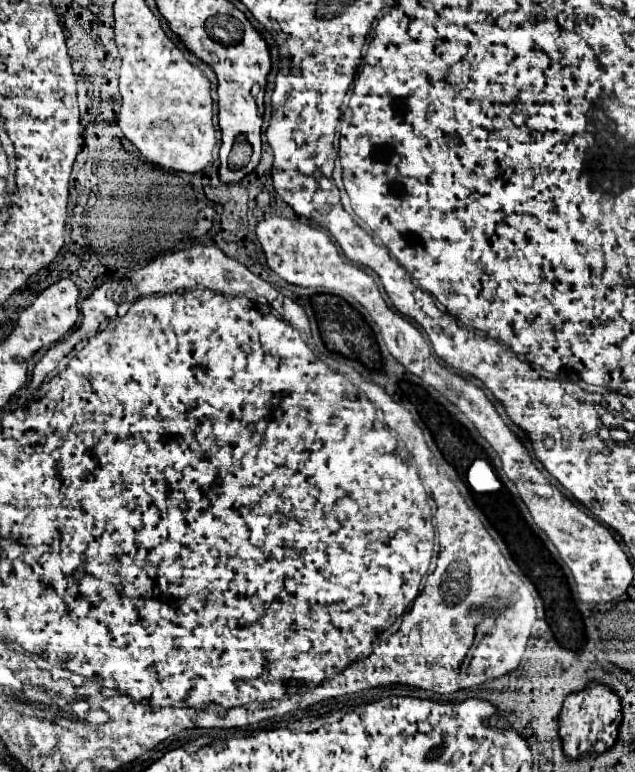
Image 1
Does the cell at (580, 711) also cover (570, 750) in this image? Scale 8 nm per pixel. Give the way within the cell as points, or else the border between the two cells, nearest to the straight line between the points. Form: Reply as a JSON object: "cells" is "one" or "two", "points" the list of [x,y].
{"cells":"one","points":[[577,731]]}

